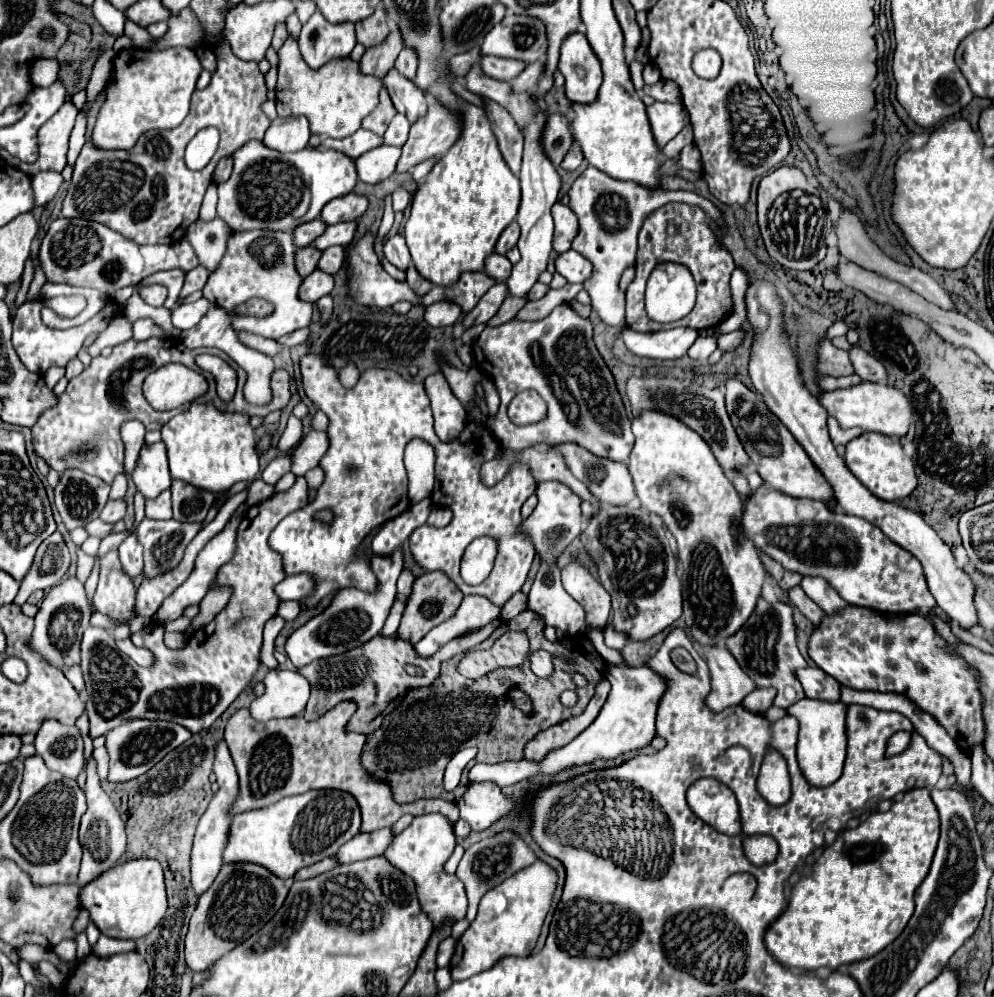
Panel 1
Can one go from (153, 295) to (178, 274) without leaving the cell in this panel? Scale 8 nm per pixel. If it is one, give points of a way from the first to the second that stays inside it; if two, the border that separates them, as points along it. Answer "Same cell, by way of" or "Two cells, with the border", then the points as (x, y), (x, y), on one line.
Two cells, with the border (139, 293), (139, 288), (143, 286), (150, 286), (151, 284), (163, 285), (167, 289), (167, 299), (165, 302), (165, 306)

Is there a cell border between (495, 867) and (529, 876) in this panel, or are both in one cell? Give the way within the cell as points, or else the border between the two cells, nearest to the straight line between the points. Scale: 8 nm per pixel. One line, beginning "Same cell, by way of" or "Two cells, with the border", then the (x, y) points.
Two cells, with the border (471, 922), (476, 918), (478, 905), (486, 891), (504, 882), (508, 877), (511, 877), (511, 874), (517, 873), (520, 869), (531, 865), (537, 859)

